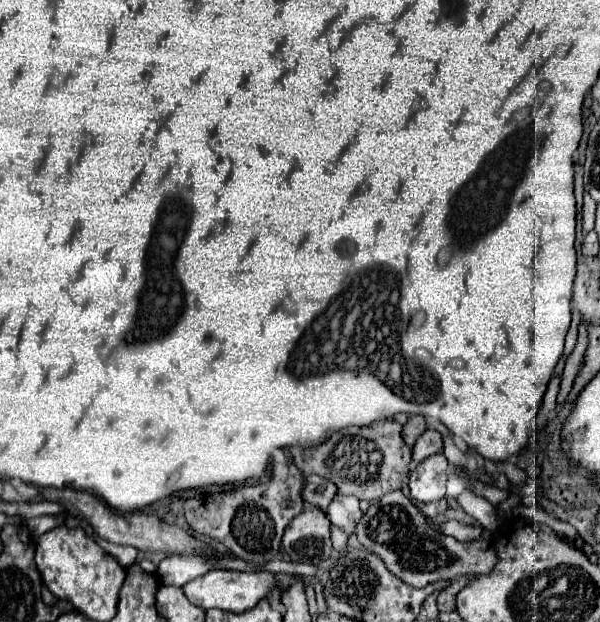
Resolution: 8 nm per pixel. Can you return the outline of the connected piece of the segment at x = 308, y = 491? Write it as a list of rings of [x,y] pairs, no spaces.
[[[309,475],[305,479],[305,491],[303,491],[303,499],[307,503],[311,503],[313,507],[327,511],[329,503],[333,501],[333,497],[337,495],[337,487],[333,485],[333,481],[323,479],[319,475]]]

